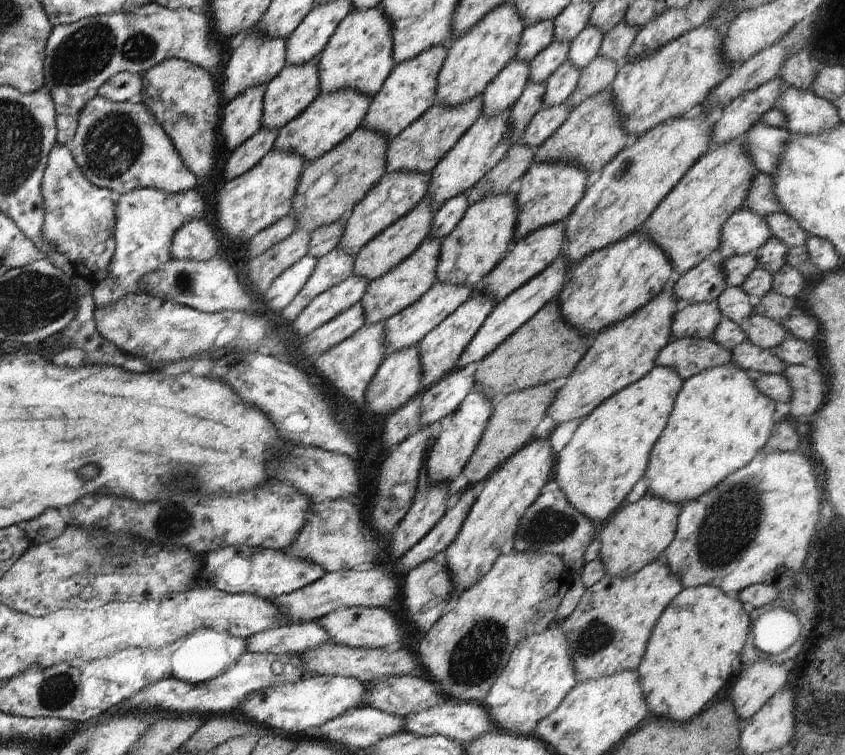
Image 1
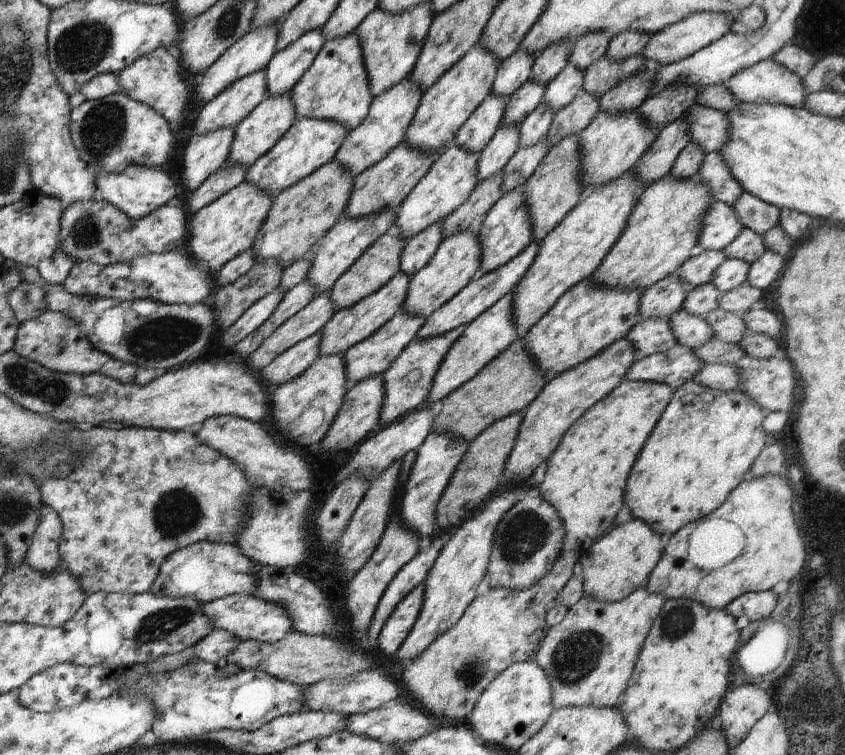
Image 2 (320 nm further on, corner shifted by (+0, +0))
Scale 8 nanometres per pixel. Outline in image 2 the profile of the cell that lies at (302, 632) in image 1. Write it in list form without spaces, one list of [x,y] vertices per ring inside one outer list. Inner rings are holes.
[[[214,629],[193,646],[193,651],[198,660],[217,664],[220,659],[225,659],[239,642],[232,633]]]

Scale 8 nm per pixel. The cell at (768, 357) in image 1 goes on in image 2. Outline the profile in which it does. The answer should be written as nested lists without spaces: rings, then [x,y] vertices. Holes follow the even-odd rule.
[[[714,336],[691,351],[704,365],[716,363],[734,365],[747,355],[736,343],[725,343]]]

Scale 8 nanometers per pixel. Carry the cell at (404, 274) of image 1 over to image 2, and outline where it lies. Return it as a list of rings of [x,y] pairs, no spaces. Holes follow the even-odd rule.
[[[399,271],[383,288],[375,294],[360,300],[354,306],[336,311],[333,318],[324,324],[321,329],[322,338],[320,340],[319,356],[332,354],[344,354],[355,346],[375,334],[385,323],[388,323],[396,314],[402,311],[406,294],[410,286],[410,276]]]

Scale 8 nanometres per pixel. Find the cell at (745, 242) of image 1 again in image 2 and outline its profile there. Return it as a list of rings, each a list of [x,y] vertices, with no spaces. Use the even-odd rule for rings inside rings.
[[[712,201],[703,214],[698,243],[706,250],[721,251],[740,234],[743,224],[726,203]]]

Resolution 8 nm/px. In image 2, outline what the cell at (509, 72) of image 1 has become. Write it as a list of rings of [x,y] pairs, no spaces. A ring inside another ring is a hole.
[[[488,95],[458,130],[453,144],[479,153],[492,140],[504,116],[506,99]]]

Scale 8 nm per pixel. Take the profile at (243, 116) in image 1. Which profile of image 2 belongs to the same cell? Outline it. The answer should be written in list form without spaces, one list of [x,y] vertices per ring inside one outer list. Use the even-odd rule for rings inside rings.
[[[236,126],[192,135],[182,154],[184,169],[180,177],[187,190],[197,190],[214,172],[226,165],[234,132]]]

